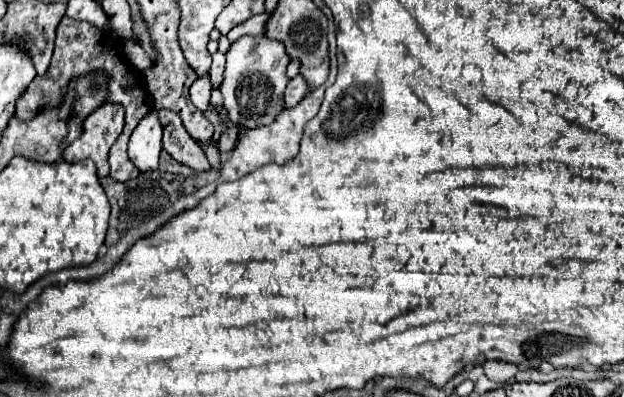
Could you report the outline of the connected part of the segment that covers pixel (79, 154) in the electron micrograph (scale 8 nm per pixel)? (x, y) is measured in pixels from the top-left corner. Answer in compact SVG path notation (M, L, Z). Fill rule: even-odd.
M104 103L86 121L84 133L64 151L64 161L78 163L82 159L92 159L98 177L108 175L108 151L120 137L124 127L124 107L120 103Z

